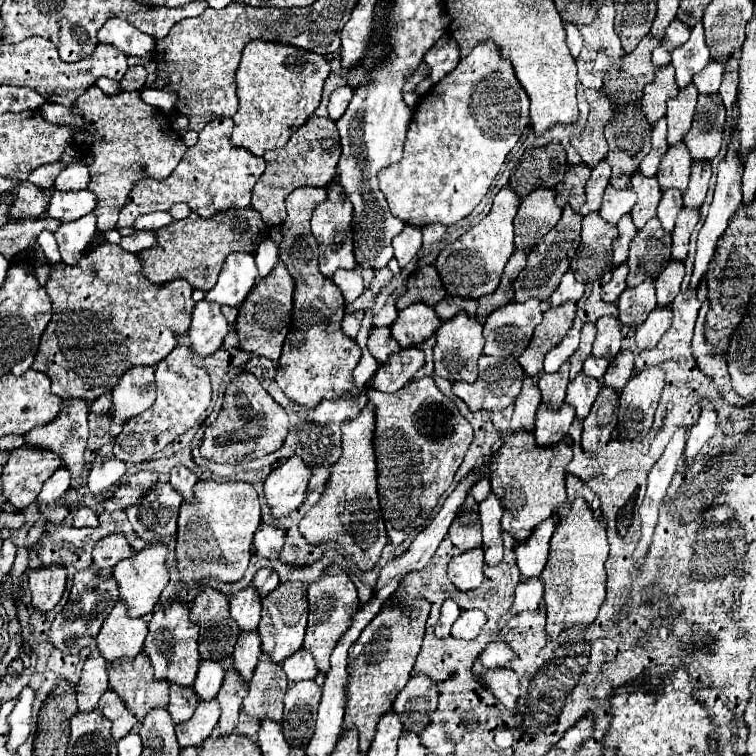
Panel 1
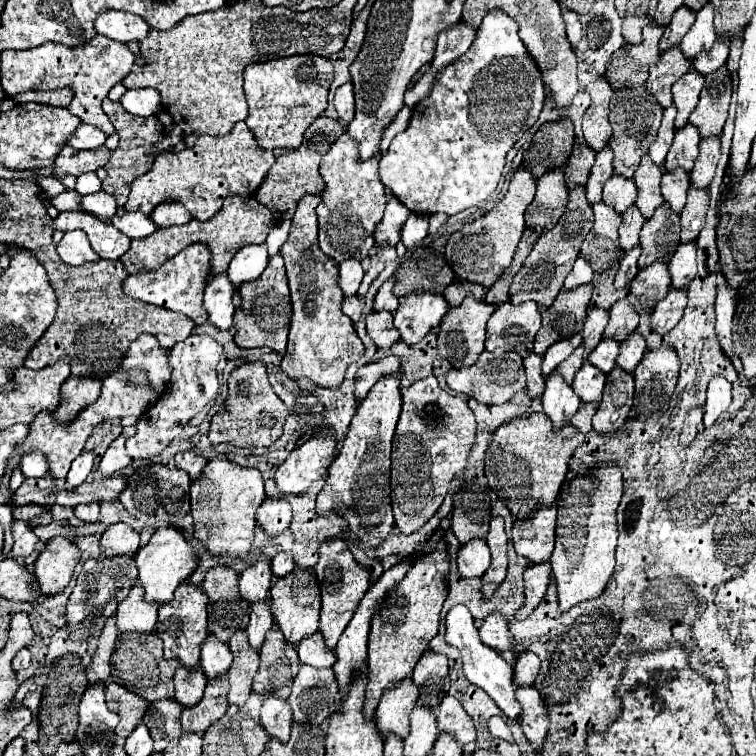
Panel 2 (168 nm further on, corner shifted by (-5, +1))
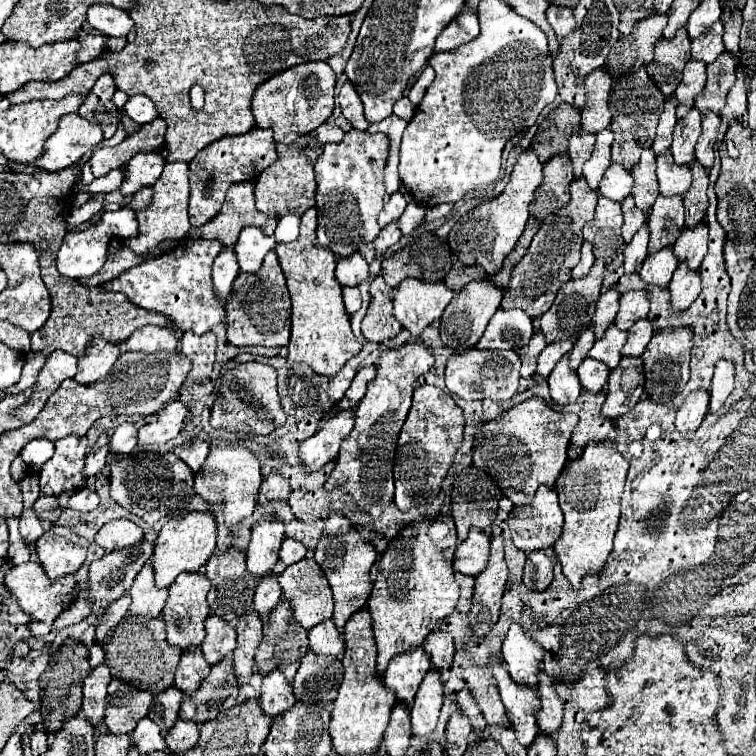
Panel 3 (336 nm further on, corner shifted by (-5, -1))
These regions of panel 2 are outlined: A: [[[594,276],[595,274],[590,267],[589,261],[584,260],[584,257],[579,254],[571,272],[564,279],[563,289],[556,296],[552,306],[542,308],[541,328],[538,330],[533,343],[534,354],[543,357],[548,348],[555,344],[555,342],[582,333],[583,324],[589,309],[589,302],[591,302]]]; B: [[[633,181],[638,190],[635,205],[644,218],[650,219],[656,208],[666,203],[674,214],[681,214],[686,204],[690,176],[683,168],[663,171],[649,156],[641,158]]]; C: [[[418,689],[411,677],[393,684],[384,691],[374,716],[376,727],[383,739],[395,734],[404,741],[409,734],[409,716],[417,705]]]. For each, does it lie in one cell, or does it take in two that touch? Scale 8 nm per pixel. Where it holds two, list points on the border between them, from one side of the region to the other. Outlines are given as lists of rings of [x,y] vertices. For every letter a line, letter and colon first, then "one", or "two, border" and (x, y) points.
A: two, border (591, 285), (587, 283), (572, 289), (562, 289)
B: two, border (663, 171), (660, 180), (660, 193), (664, 202)
C: one

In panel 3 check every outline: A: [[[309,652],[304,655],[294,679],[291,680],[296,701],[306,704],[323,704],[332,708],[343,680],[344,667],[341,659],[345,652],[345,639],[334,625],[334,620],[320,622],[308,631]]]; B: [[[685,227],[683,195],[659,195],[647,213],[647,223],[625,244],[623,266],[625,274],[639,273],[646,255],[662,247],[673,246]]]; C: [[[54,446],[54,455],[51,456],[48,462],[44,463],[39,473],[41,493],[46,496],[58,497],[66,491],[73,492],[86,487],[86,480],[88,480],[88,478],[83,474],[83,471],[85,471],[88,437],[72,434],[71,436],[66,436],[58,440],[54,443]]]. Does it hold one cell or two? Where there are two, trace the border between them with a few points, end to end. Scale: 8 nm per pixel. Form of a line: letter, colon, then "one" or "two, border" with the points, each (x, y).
A: two, border (309, 650), (311, 649), (314, 652), (324, 653), (327, 656), (335, 656), (340, 659)
B: two, border (647, 223), (649, 229), (647, 251), (649, 253)
C: one

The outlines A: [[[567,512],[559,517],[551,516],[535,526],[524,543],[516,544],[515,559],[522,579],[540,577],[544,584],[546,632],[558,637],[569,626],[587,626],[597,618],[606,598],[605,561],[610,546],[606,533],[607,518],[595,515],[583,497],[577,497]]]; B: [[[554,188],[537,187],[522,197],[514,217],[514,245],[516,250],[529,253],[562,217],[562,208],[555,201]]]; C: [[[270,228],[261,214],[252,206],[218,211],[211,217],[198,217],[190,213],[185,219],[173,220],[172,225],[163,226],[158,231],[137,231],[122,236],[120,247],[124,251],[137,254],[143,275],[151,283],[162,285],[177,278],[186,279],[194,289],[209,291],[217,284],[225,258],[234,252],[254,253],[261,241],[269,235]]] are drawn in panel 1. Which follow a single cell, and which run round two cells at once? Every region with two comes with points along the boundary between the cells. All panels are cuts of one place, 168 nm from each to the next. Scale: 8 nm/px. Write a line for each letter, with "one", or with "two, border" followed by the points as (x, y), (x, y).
A: two, border (557, 517), (549, 541), (546, 562), (540, 572), (540, 576)
B: one
C: two, border (154, 231), (155, 243), (135, 253)

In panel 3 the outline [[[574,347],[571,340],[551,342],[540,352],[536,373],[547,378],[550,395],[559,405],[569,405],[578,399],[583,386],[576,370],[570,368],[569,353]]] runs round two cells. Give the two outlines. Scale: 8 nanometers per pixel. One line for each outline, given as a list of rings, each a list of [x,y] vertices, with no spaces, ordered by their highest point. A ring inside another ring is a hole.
[[[557,340],[557,342],[547,344],[538,355],[535,374],[547,378],[553,367],[560,361],[560,358],[565,356],[565,354],[569,354],[572,347],[574,347],[574,342],[571,340]]]
[[[565,354],[547,376],[550,395],[559,405],[569,405],[578,399],[583,386],[576,370],[570,368],[569,354]]]

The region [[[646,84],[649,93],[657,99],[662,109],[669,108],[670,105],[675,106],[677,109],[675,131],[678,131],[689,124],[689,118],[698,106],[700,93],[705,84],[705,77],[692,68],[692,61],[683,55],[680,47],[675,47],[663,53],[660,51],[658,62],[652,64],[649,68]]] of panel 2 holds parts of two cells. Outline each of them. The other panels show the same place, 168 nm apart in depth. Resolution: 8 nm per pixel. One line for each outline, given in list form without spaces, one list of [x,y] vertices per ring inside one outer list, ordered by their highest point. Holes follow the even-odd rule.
[[[680,47],[660,51],[658,62],[652,64],[647,74],[648,91],[661,104],[662,109],[673,105],[672,85],[692,68],[692,61],[681,52]]]
[[[691,68],[680,80],[672,85],[673,106],[677,109],[675,131],[689,124],[689,118],[694,112],[705,84],[705,77]]]

